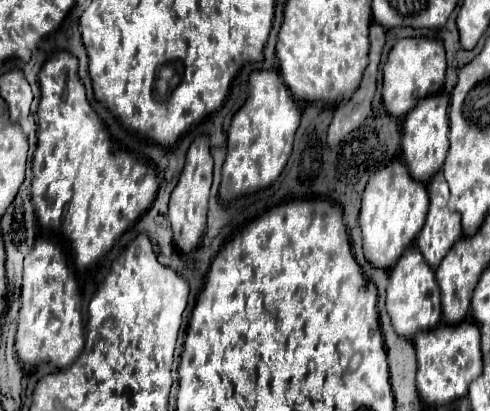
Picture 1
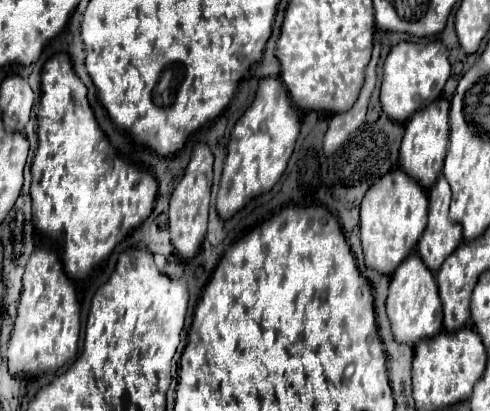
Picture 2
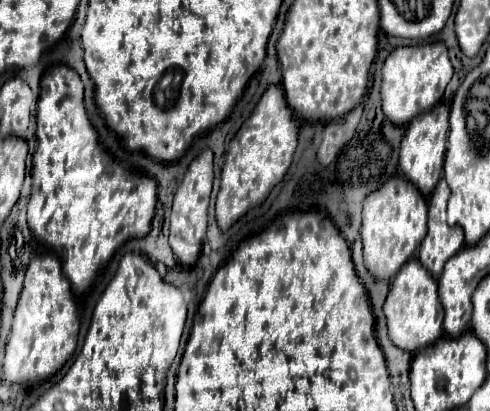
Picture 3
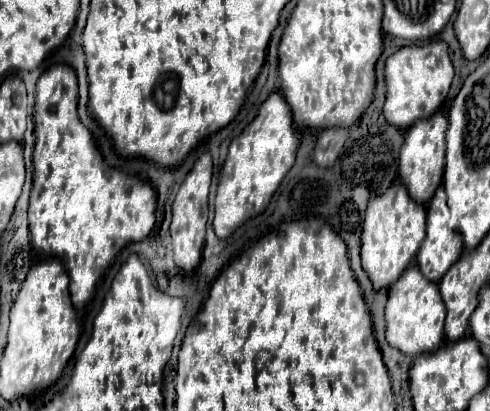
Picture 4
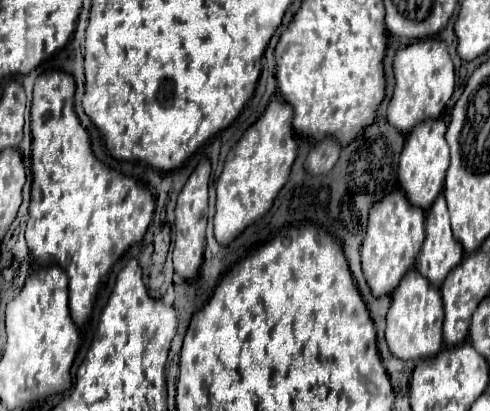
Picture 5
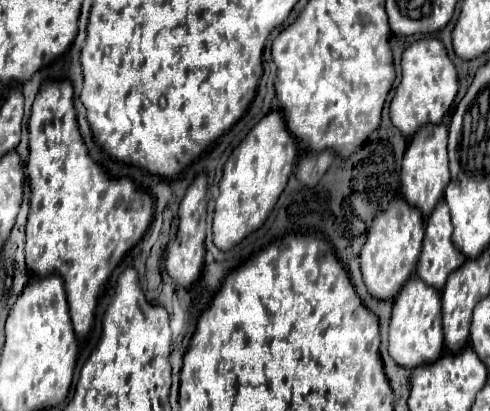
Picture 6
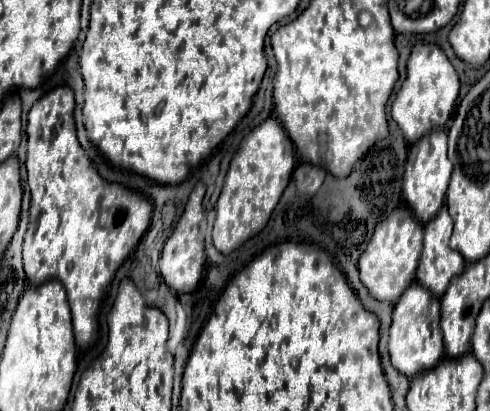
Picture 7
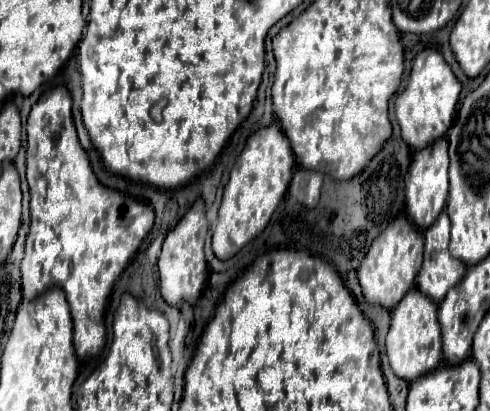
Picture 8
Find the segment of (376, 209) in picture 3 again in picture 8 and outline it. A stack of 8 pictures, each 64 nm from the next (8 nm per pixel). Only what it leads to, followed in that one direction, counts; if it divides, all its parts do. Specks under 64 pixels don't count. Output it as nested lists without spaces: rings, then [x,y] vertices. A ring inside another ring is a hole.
[[[404,216],[394,220],[370,246],[358,268],[358,280],[368,304],[378,304],[392,310],[408,290],[414,288],[416,274],[422,266],[422,232],[416,232]]]

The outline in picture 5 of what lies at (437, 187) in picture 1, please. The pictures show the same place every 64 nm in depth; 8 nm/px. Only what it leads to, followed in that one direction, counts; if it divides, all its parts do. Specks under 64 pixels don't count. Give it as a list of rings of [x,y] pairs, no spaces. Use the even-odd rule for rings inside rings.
[[[440,194],[426,212],[426,240],[416,260],[416,270],[434,286],[440,288],[452,268],[464,258],[464,248],[454,240],[446,200]]]

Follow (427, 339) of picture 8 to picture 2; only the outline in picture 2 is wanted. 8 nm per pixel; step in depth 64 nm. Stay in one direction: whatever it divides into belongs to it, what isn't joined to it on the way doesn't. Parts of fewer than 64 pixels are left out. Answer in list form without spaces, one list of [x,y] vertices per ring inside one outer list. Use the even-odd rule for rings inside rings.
[[[412,252],[392,274],[390,278],[390,292],[386,300],[386,314],[392,322],[394,340],[400,344],[416,346],[418,342],[432,338],[444,330],[442,326],[442,304],[438,296],[438,286],[434,274],[424,268],[424,262],[416,252]]]

